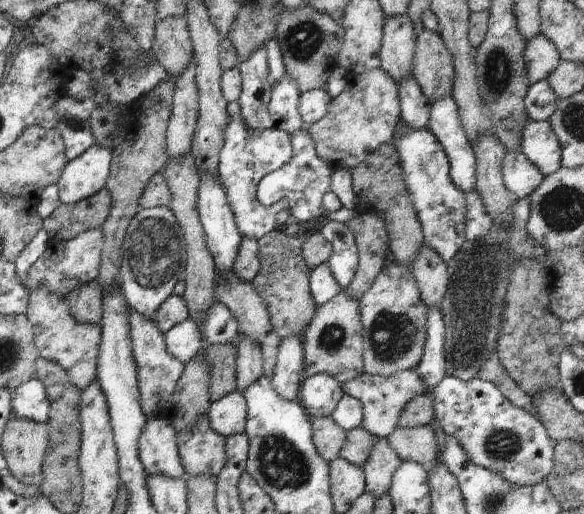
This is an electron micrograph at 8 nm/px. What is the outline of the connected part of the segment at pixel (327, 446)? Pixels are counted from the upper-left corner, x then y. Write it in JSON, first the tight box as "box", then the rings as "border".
{"box":[309,416,348,462],"border":[[[310,416],[309,421],[312,425],[312,440],[318,454],[326,462],[339,458],[348,431],[337,425],[331,416],[324,418]]]}

